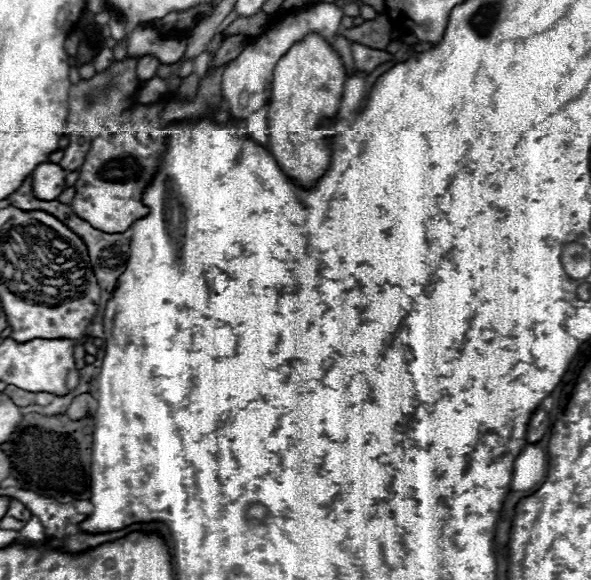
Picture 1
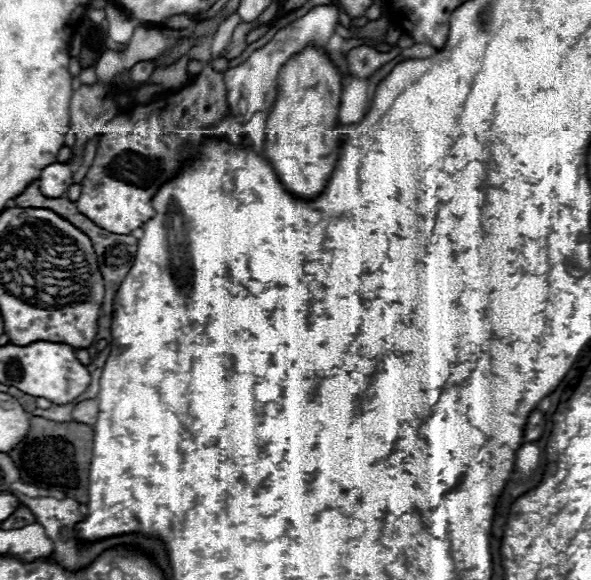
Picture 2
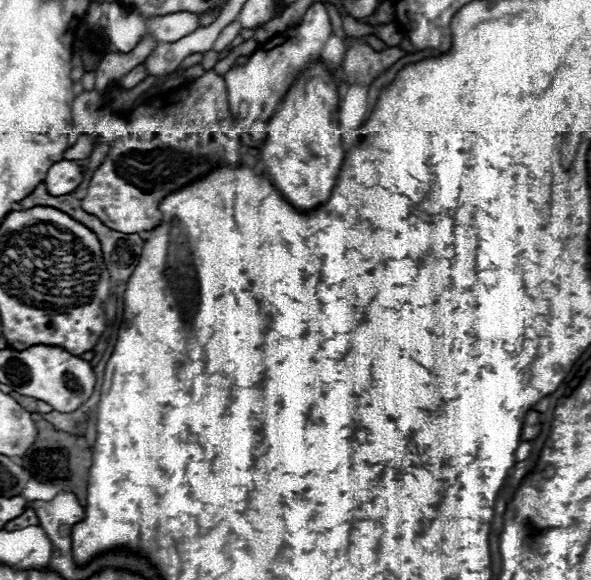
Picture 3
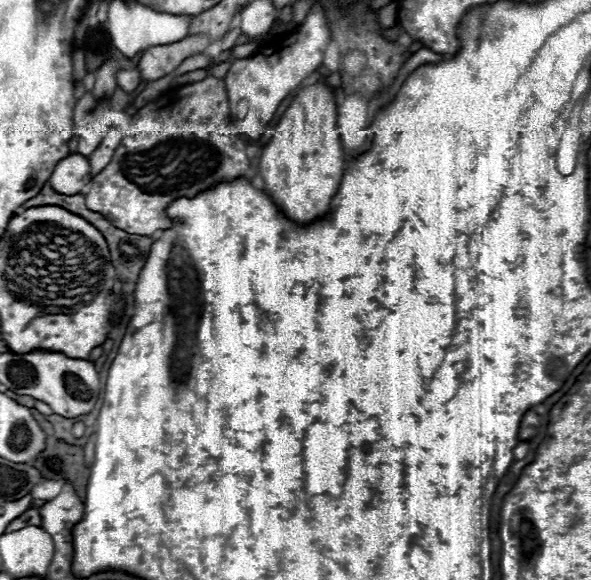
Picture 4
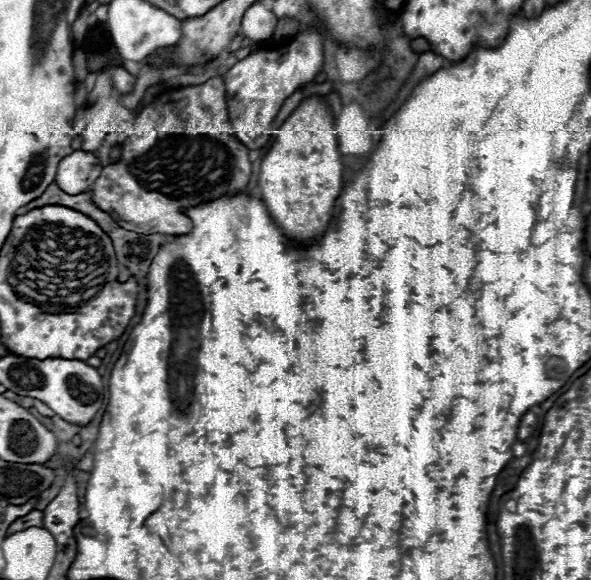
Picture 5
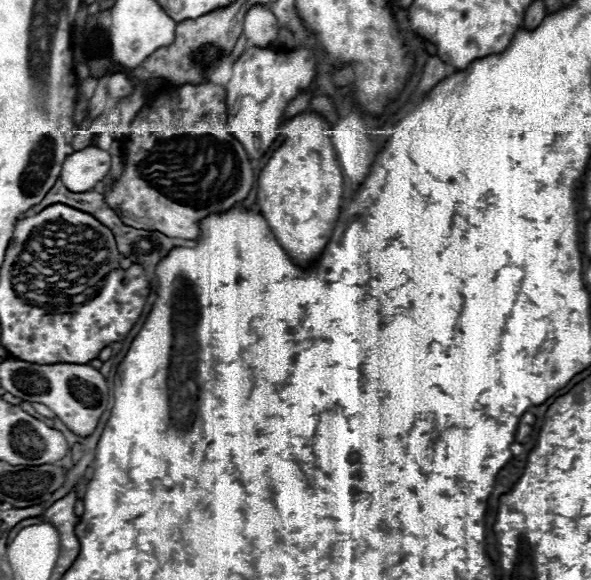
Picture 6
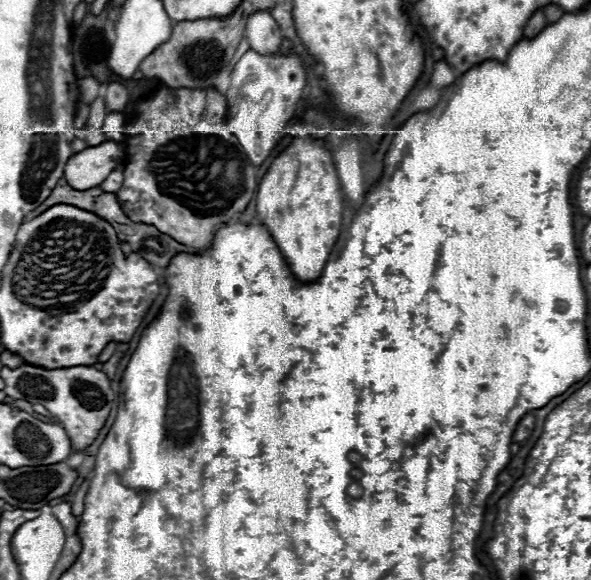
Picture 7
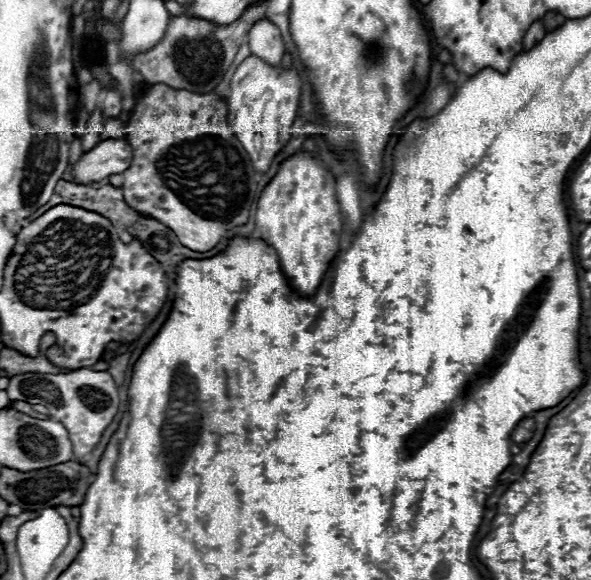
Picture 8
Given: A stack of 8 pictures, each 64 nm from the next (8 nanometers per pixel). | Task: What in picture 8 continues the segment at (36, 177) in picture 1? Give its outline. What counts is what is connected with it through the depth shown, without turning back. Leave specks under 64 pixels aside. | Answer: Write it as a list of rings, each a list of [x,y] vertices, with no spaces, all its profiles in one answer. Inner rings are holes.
[[[104,140],[72,164],[72,178],[76,184],[92,184],[92,180],[104,180],[110,174],[122,174],[130,162],[132,150],[128,142]]]

